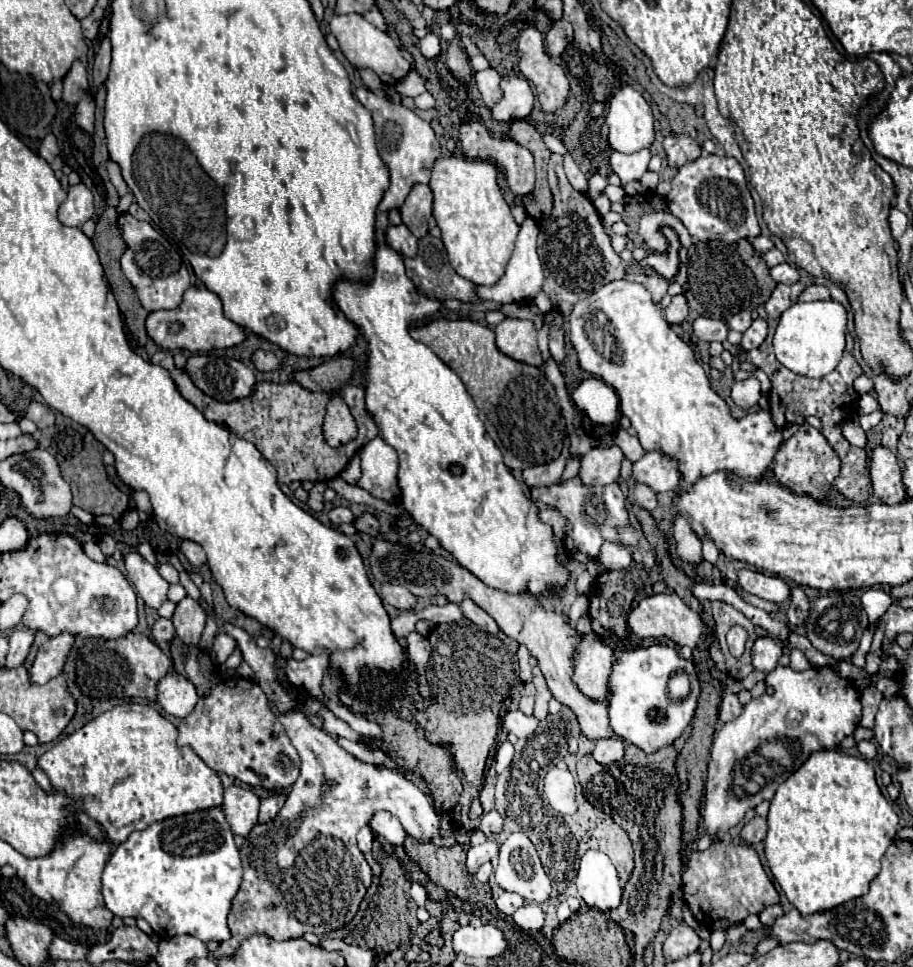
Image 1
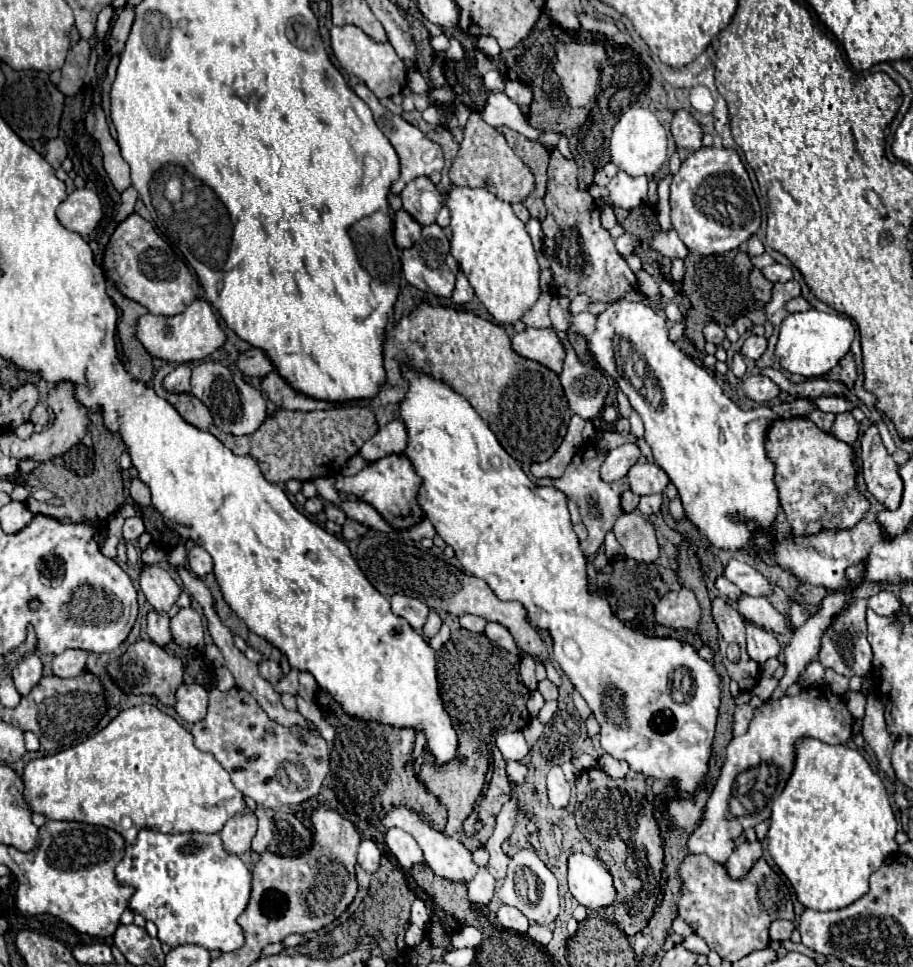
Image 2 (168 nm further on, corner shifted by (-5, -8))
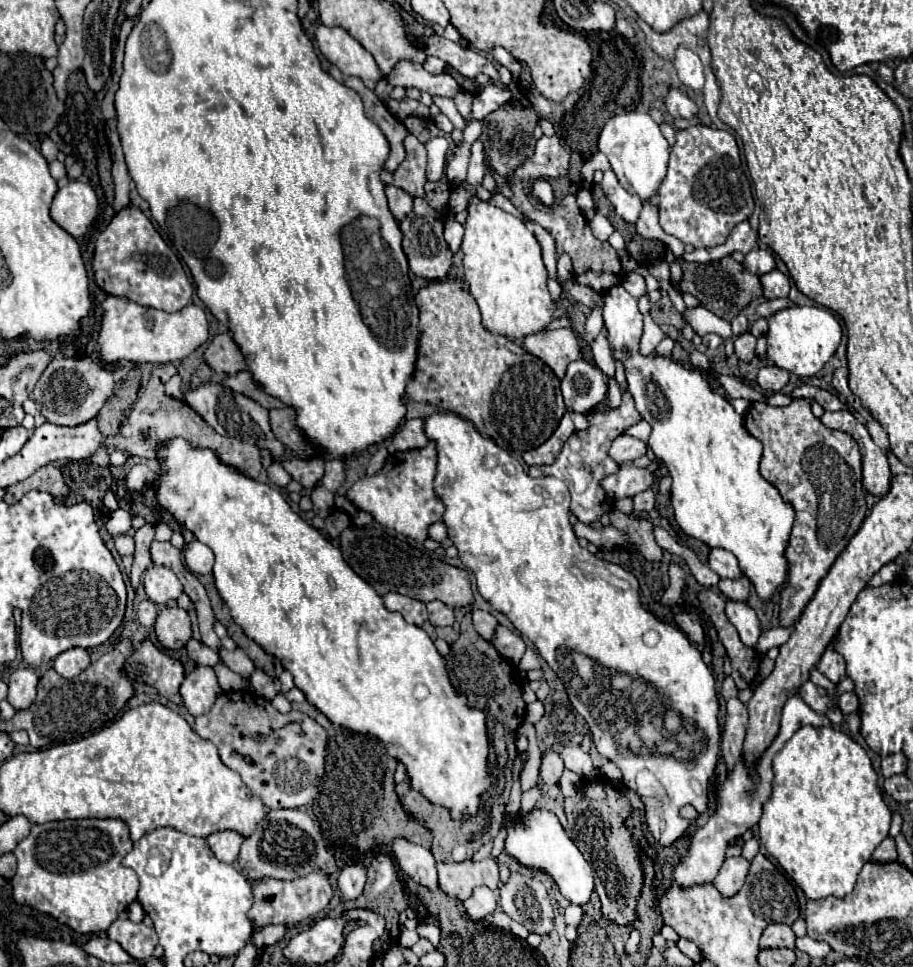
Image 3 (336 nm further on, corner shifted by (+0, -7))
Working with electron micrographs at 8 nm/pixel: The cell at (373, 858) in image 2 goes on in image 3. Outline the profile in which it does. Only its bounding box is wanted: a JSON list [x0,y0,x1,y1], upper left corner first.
[337,864,365,902]

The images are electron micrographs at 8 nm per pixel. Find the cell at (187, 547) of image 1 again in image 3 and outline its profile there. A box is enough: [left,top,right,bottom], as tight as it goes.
[183,540,215,574]

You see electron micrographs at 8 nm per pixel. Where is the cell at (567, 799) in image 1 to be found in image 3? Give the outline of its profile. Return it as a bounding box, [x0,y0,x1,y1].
[539,750,563,786]

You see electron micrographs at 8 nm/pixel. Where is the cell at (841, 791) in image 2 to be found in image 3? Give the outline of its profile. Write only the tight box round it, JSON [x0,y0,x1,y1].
[759,726,891,900]

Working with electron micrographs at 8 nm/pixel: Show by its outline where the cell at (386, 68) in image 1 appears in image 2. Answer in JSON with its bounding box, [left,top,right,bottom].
[330,25,406,97]

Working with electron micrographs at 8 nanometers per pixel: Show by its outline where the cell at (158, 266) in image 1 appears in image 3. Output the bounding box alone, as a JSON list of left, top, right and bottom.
[93,206,193,312]

